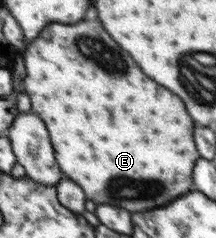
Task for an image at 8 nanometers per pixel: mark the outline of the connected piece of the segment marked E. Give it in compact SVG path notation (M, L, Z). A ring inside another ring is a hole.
M97 20L49 24L43 28L43 36L25 50L23 64L24 90L31 98L31 110L43 116L47 124L57 164L61 172L83 188L89 200L135 213L162 207L190 191L191 170L200 157L193 142L193 120L179 96L147 78Z

